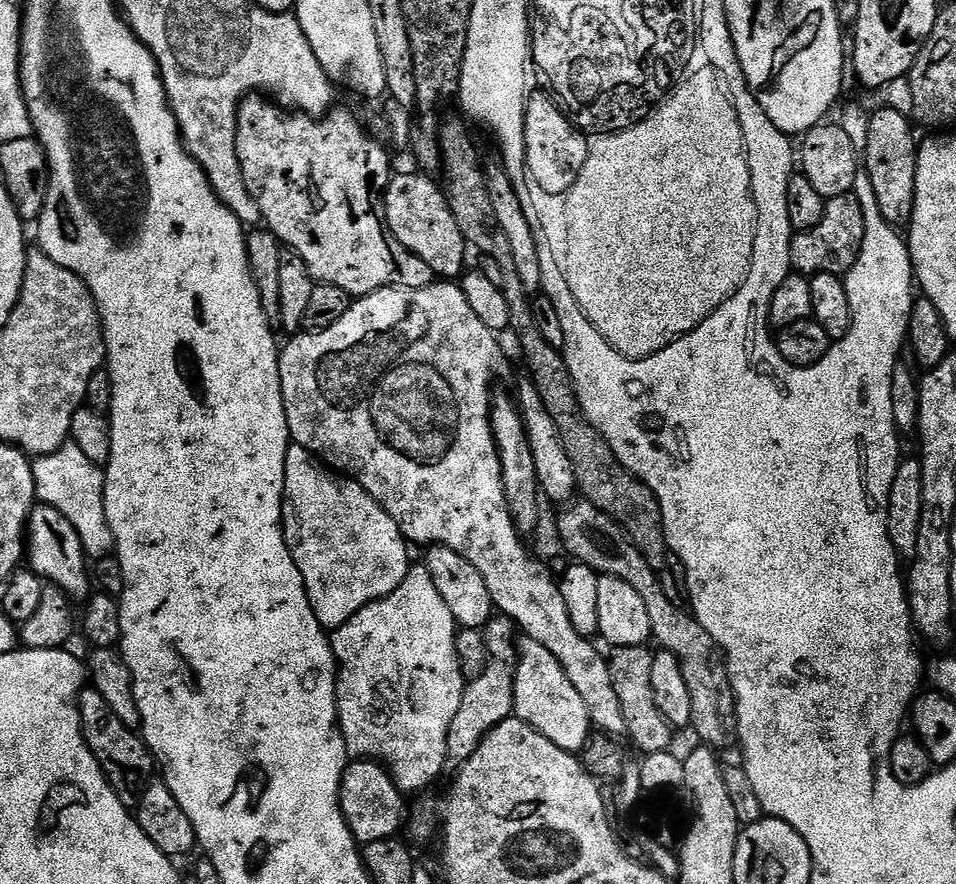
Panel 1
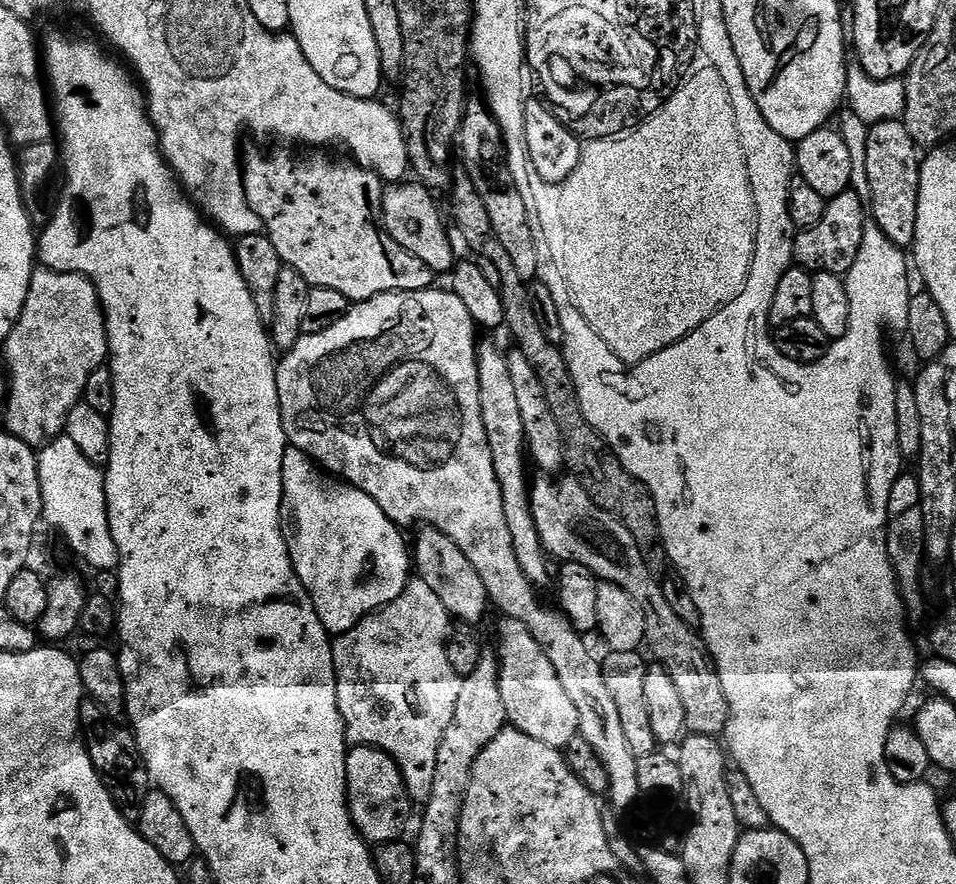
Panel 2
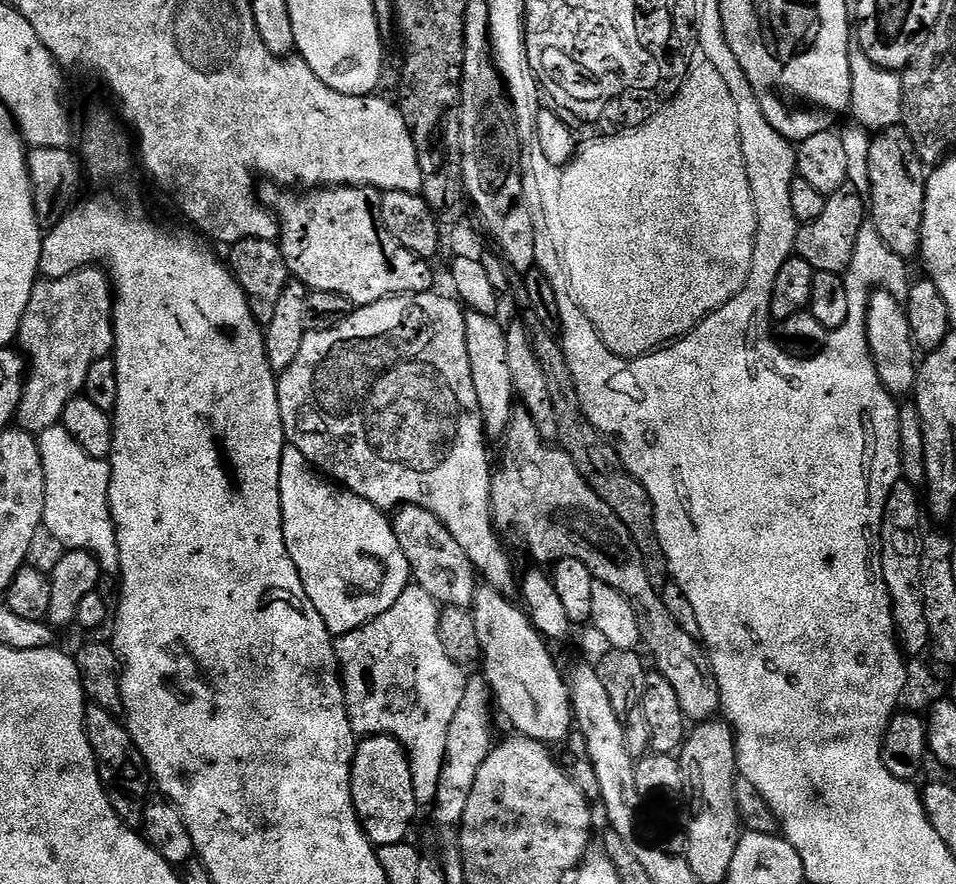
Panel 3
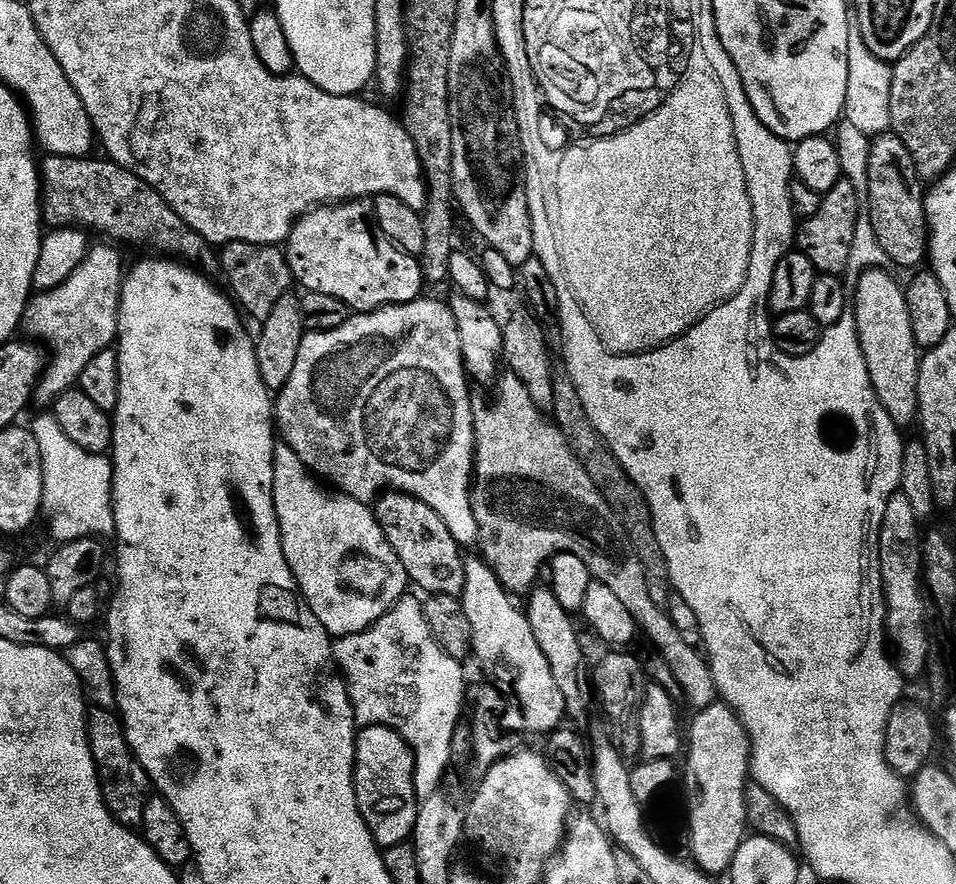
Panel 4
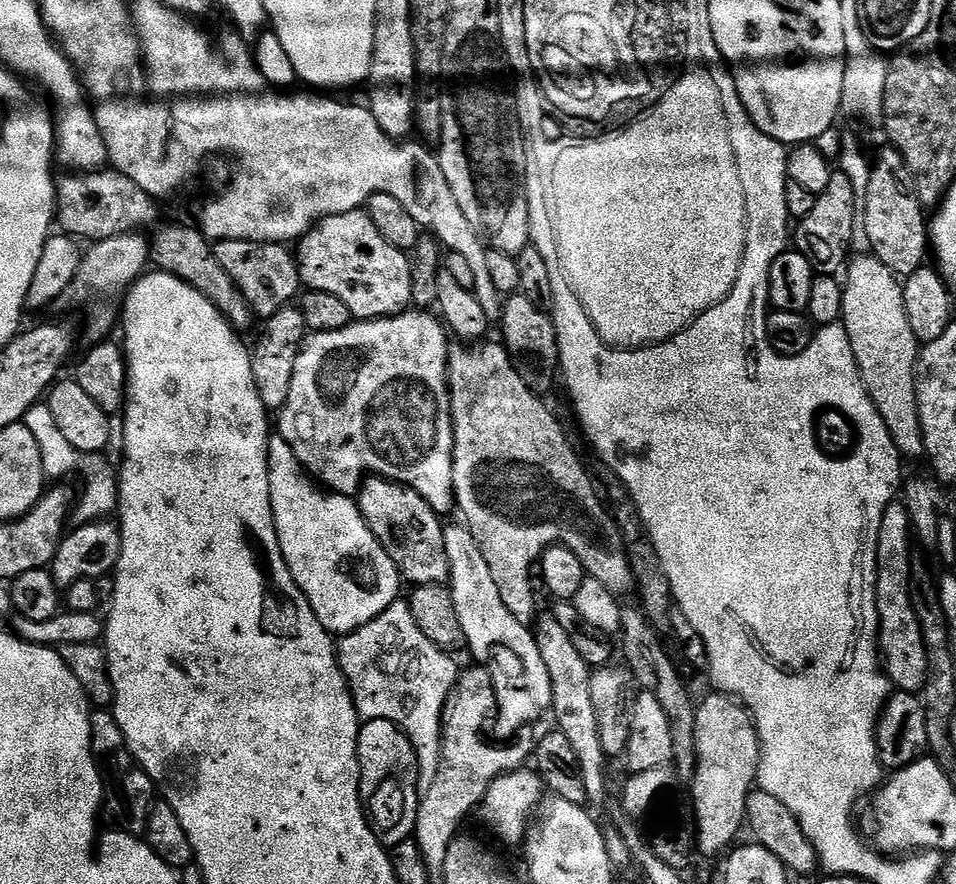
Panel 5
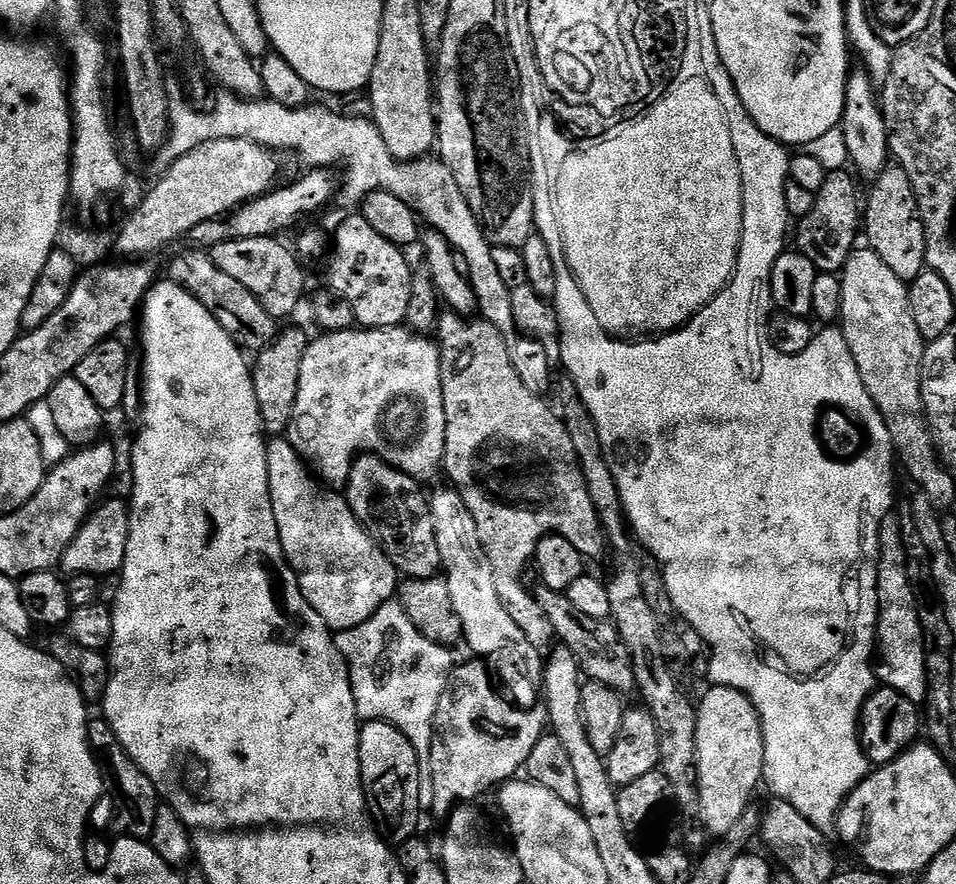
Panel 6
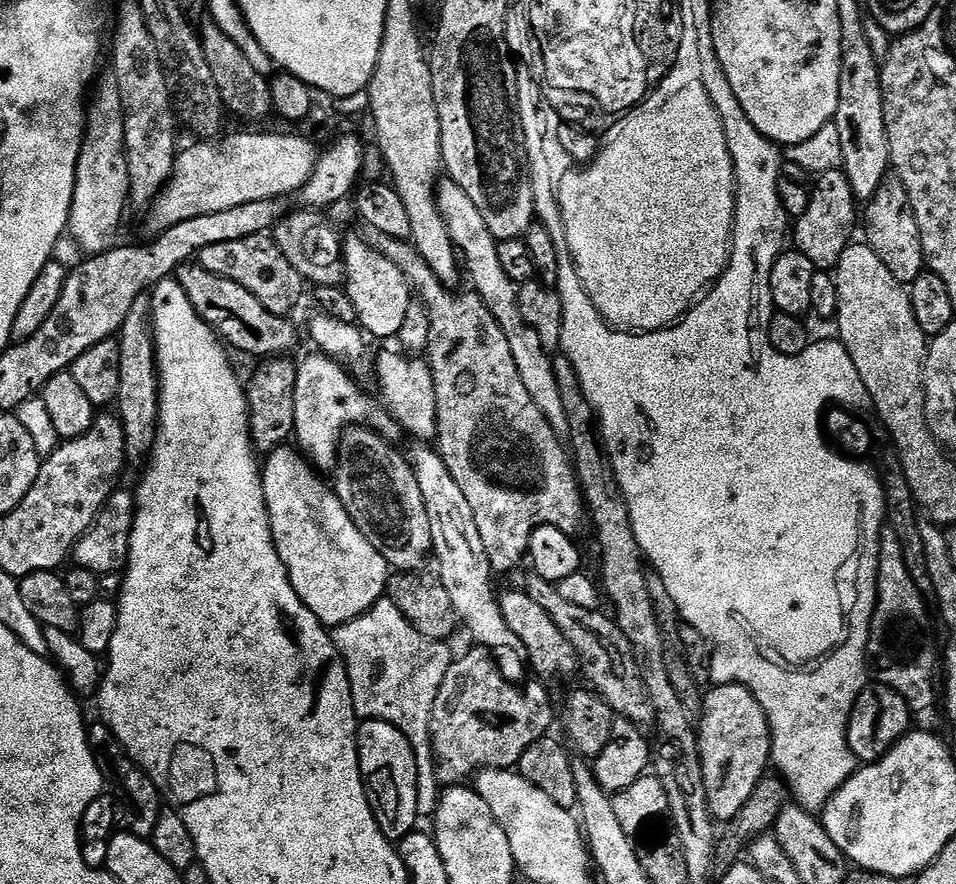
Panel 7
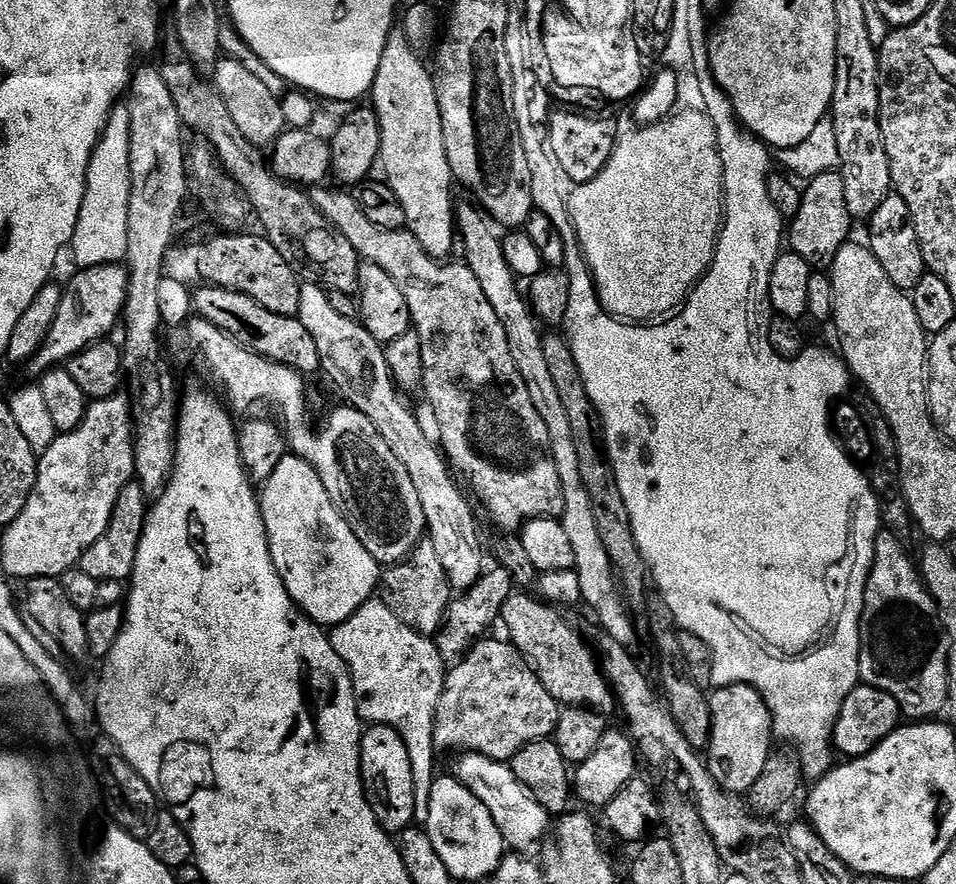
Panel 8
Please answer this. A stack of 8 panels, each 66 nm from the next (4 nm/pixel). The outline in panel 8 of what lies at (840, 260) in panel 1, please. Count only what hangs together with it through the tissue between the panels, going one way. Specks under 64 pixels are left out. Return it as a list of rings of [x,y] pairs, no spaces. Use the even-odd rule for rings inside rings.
[[[839,171],[818,174],[807,181],[803,194],[802,206],[790,221],[791,251],[806,258],[813,270],[831,269],[834,258],[838,258],[838,250],[849,243],[851,236],[848,235],[854,227],[850,210],[846,208],[846,182],[840,177]]]

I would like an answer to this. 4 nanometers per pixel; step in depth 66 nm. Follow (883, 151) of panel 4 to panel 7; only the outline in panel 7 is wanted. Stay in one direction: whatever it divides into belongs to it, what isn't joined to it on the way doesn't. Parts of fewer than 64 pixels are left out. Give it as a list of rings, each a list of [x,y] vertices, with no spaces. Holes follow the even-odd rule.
[[[894,174],[885,176],[882,186],[878,186],[878,194],[867,201],[862,212],[862,232],[866,237],[869,248],[873,248],[886,262],[890,274],[898,278],[898,282],[911,286],[926,270],[924,255],[922,254],[922,234],[918,234],[918,218],[914,218],[914,210],[910,206],[910,198],[906,194],[906,186]]]

